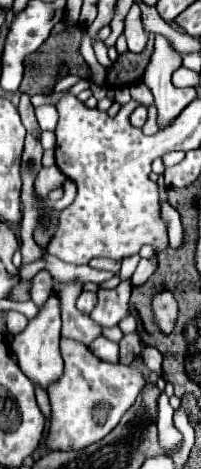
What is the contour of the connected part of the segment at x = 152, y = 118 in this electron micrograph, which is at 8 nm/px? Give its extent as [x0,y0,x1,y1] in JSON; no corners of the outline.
[143,106,159,136]

